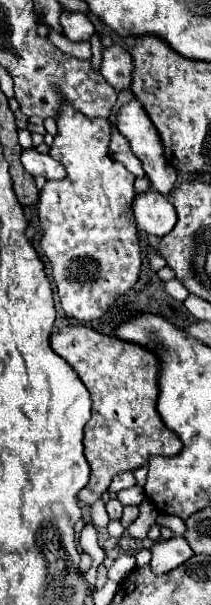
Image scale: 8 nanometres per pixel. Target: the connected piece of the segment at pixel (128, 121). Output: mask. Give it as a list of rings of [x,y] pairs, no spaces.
[[[131,100],[129,104],[123,104],[119,108],[119,114],[117,114],[117,128],[119,132],[131,142],[131,150],[133,154],[141,160],[143,164],[143,170],[145,170],[145,176],[151,180],[151,186],[161,192],[163,196],[167,196],[171,190],[173,190],[173,184],[177,180],[177,170],[173,166],[167,164],[165,156],[163,156],[163,144],[159,140],[159,134],[157,130],[153,128],[147,112],[143,110],[143,106],[139,104],[139,100]]]

